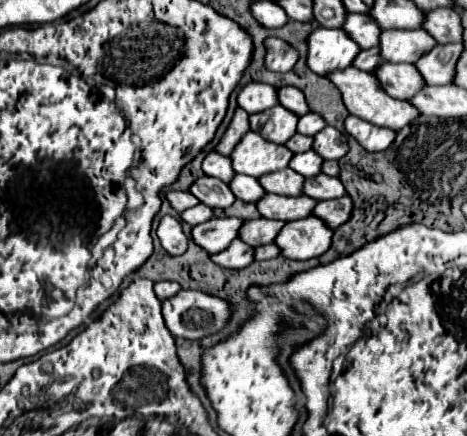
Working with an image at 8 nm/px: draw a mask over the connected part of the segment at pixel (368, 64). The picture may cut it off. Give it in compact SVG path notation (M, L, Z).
M372 47L372 49L366 49L366 51L360 51L354 61L352 61L352 67L358 67L360 71L372 71L376 65L380 65L382 59L380 59L380 51L378 47Z

